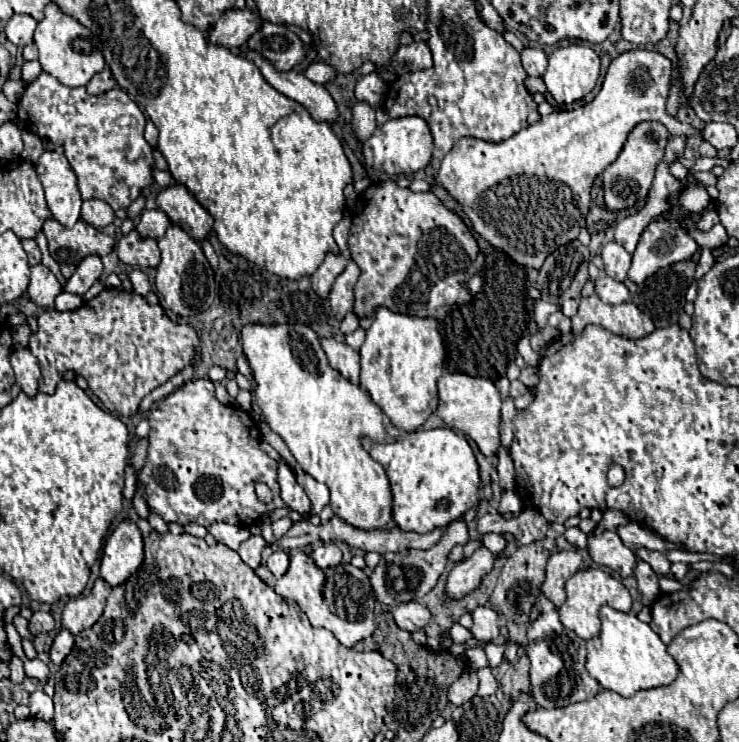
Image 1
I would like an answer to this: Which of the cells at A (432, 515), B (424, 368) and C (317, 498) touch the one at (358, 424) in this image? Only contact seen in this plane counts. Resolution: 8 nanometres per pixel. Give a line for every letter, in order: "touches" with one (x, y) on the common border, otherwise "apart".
A: touches (383, 469)
B: touches (371, 399)
C: touches (320, 482)

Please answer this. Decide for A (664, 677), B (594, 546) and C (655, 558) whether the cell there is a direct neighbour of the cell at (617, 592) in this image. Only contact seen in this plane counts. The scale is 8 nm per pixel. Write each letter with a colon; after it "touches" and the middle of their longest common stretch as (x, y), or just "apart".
A: touches (601, 620)
B: touches (608, 570)
C: apart

